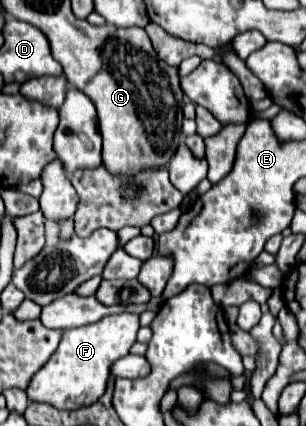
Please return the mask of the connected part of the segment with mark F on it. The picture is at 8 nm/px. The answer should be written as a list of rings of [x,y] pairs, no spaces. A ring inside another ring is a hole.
[[[114,314],[88,324],[86,328],[66,330],[58,350],[50,360],[32,376],[26,394],[34,402],[46,402],[58,410],[76,410],[78,406],[94,404],[106,390],[110,378],[110,364],[128,354],[136,342],[138,332],[136,314]]]

